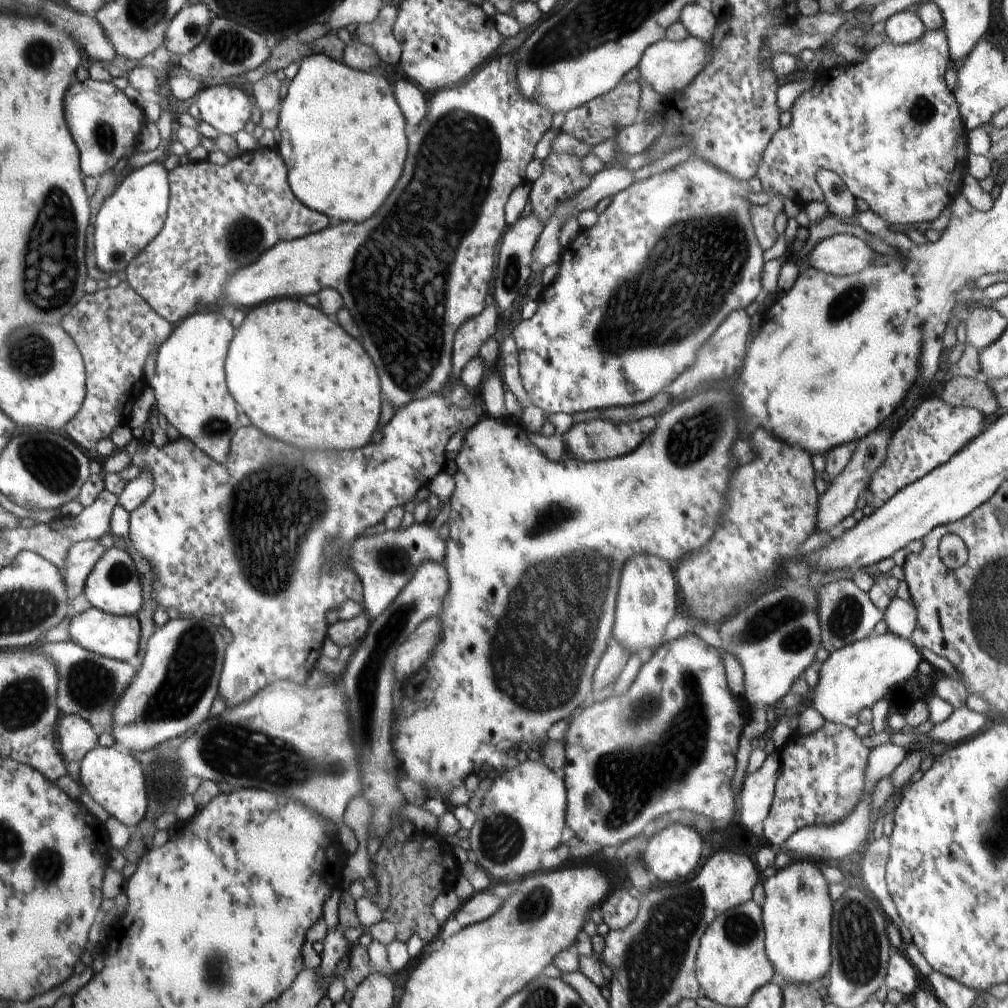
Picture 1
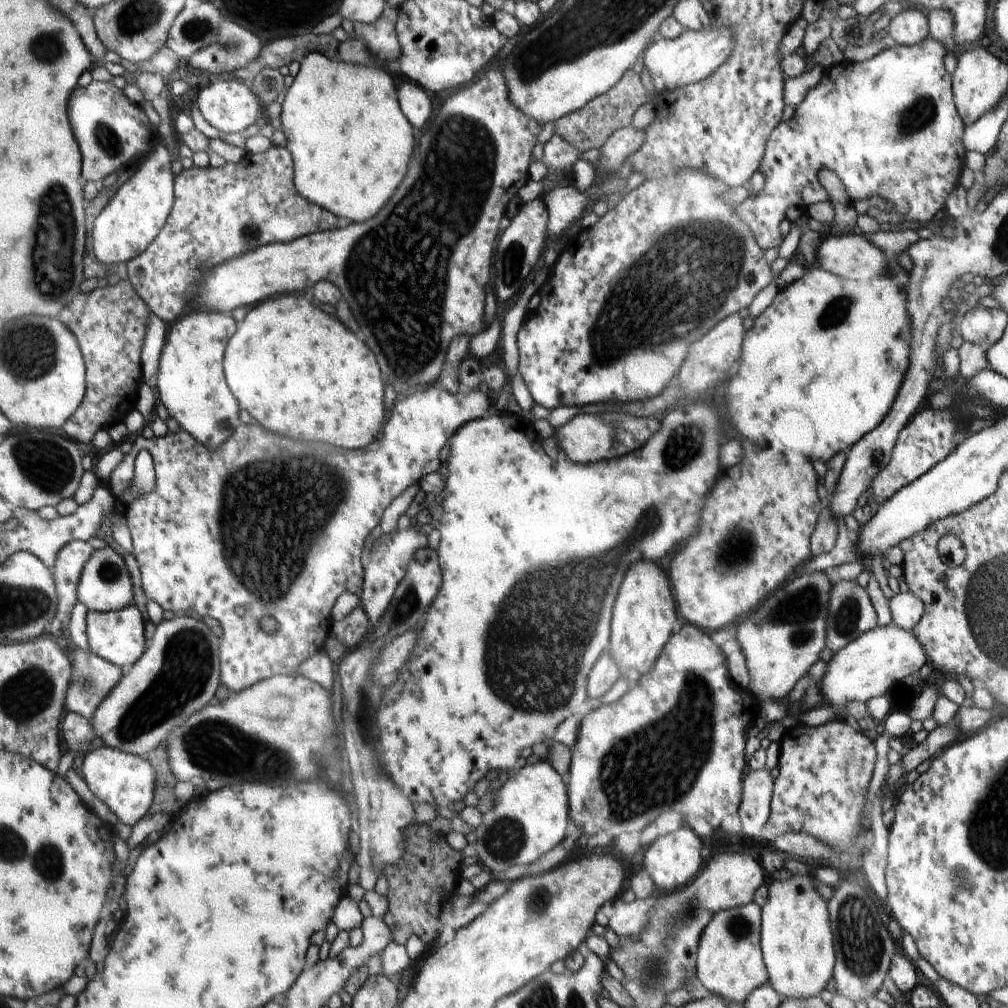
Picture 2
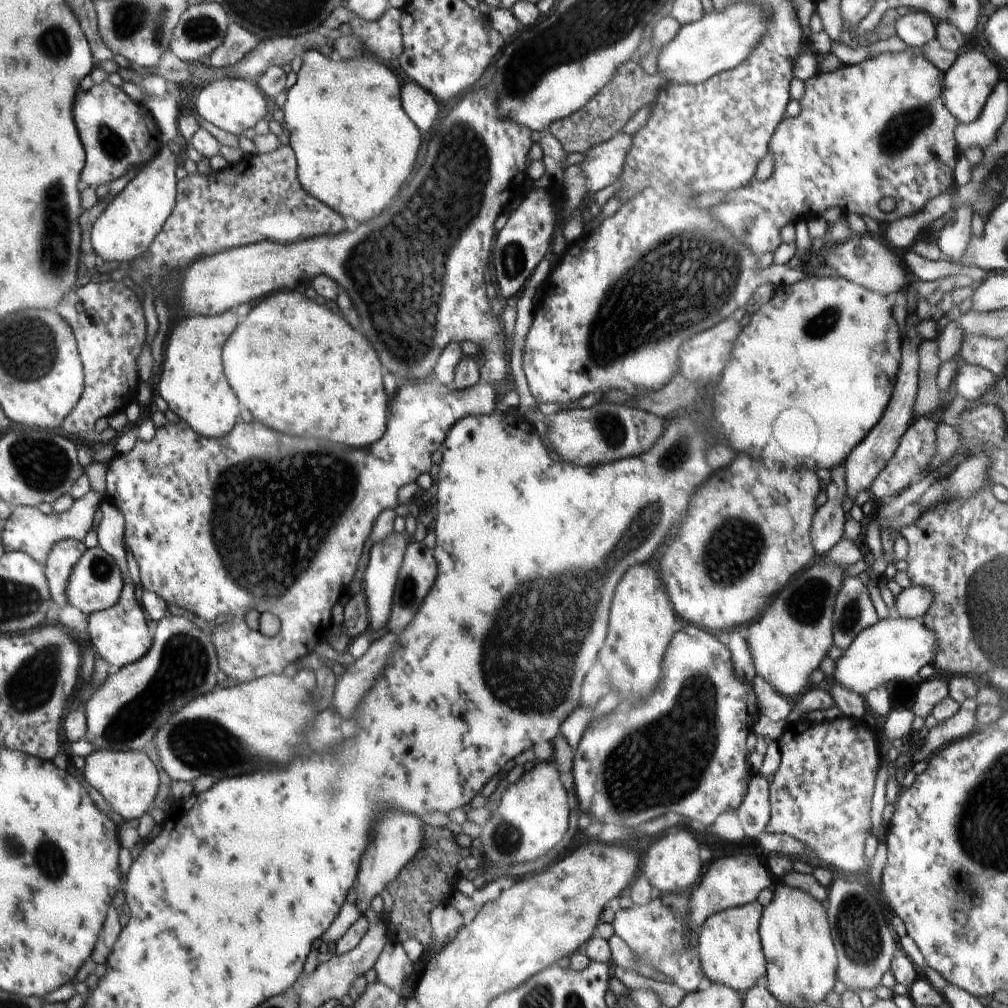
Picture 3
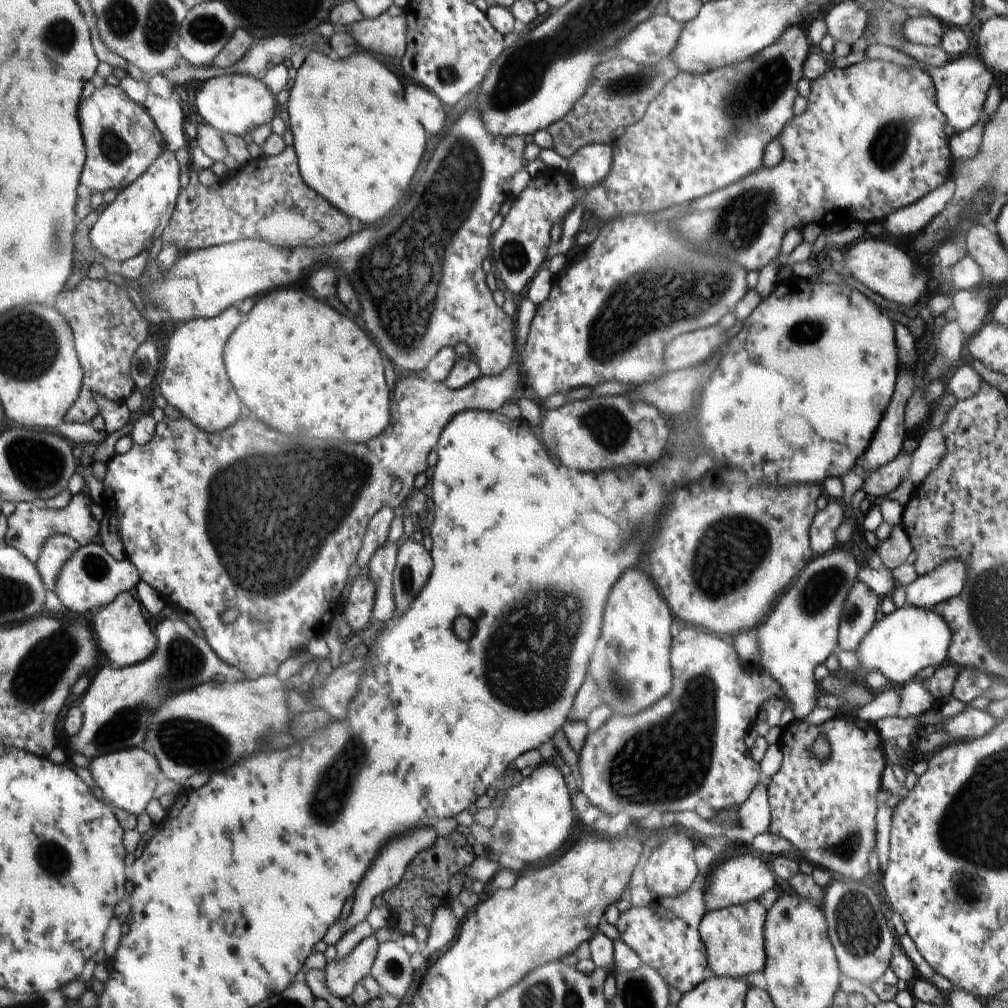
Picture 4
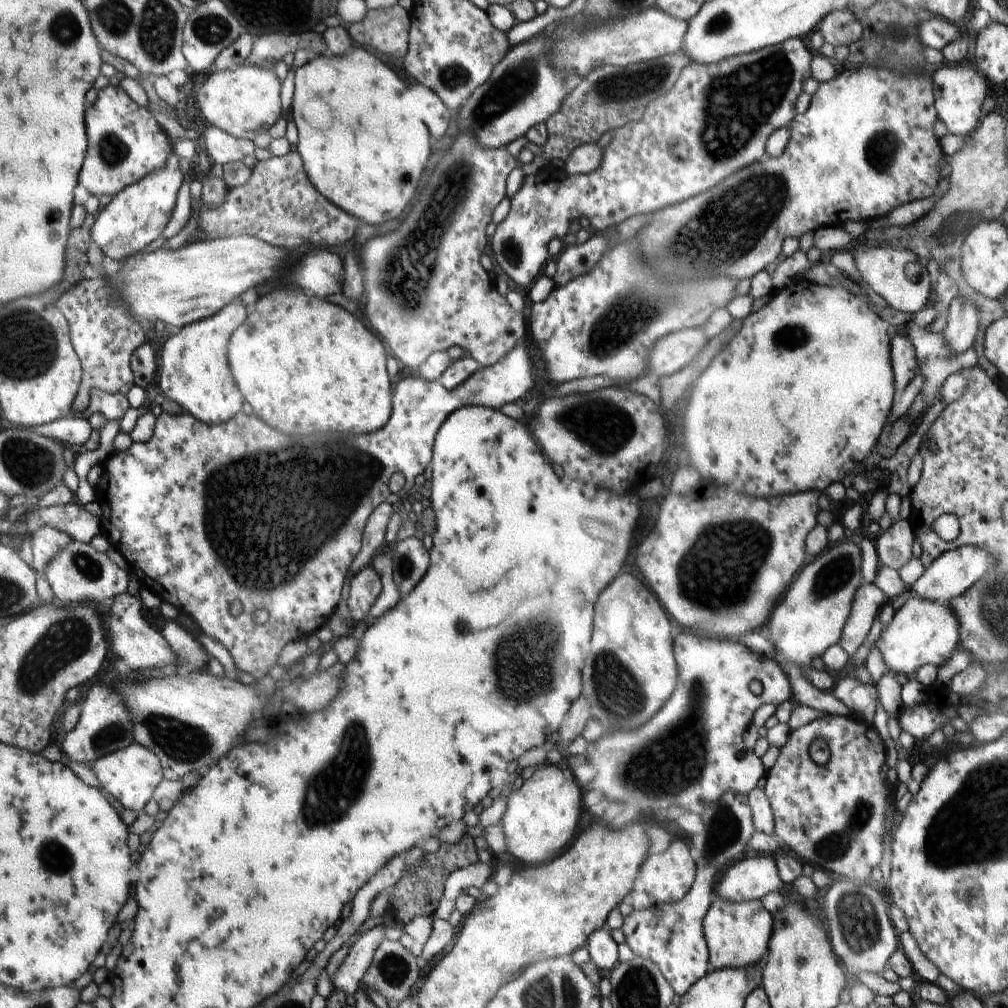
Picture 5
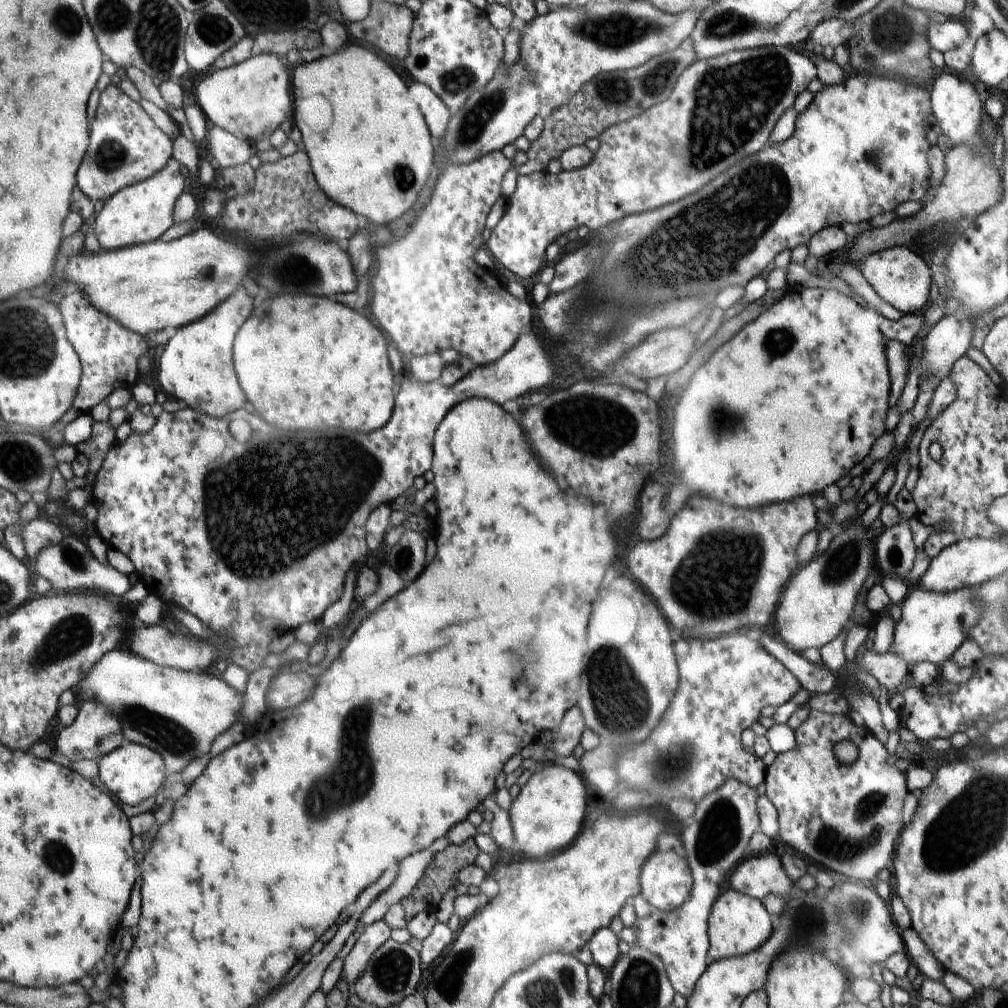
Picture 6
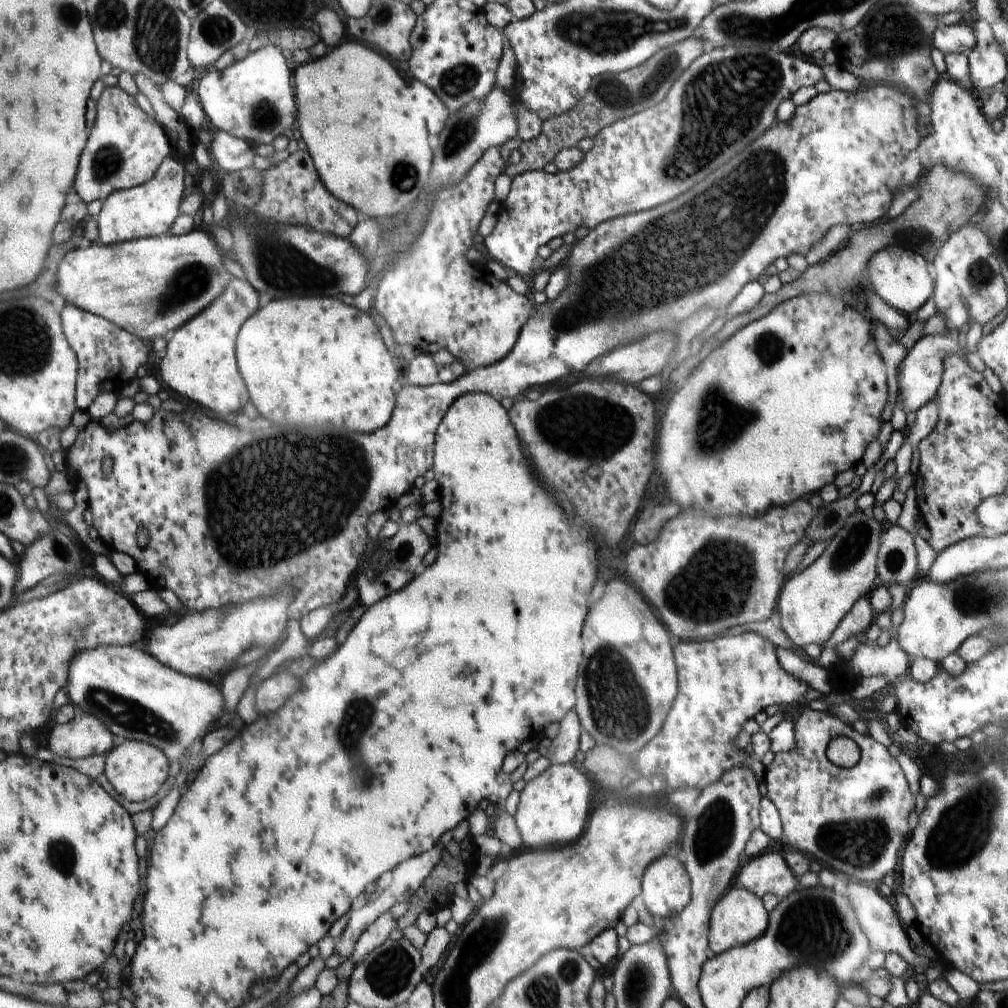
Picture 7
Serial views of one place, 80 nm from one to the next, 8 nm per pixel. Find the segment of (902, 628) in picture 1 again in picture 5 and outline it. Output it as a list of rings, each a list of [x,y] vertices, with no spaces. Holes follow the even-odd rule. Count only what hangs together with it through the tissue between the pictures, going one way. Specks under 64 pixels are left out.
[[[970,545],[961,546],[941,554],[928,568],[924,569],[923,574],[915,583],[908,587],[907,593],[930,602],[946,605],[956,597],[962,596],[972,584],[987,573],[992,565],[995,565],[995,563],[987,548],[981,549]]]

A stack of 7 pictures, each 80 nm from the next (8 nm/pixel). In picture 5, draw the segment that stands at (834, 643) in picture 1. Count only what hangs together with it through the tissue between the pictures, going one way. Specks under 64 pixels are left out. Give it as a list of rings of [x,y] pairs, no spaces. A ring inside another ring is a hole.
[[[864,583],[864,586],[856,589],[851,604],[851,617],[843,628],[843,638],[840,641],[840,646],[850,658],[856,657],[858,648],[874,624],[874,618],[879,616],[881,609],[888,603],[889,600],[874,583]]]

